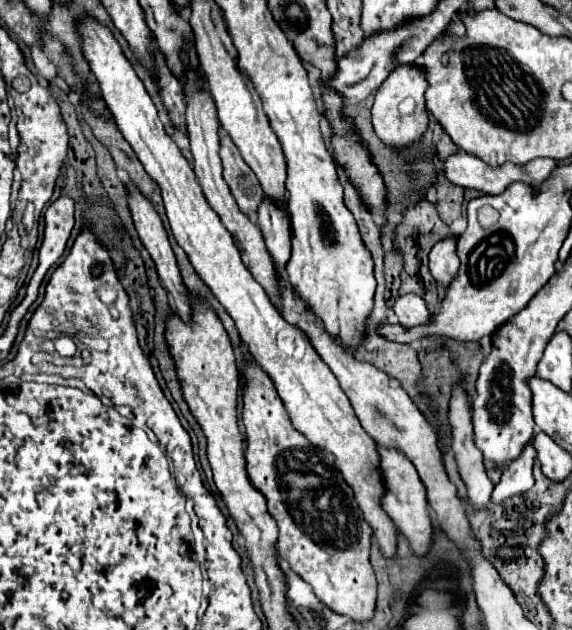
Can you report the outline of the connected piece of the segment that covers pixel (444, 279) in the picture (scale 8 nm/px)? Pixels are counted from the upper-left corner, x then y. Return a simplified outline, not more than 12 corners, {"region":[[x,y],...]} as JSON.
{"region":[[453,236],[439,240],[429,254],[439,284],[453,282],[459,256]]}

